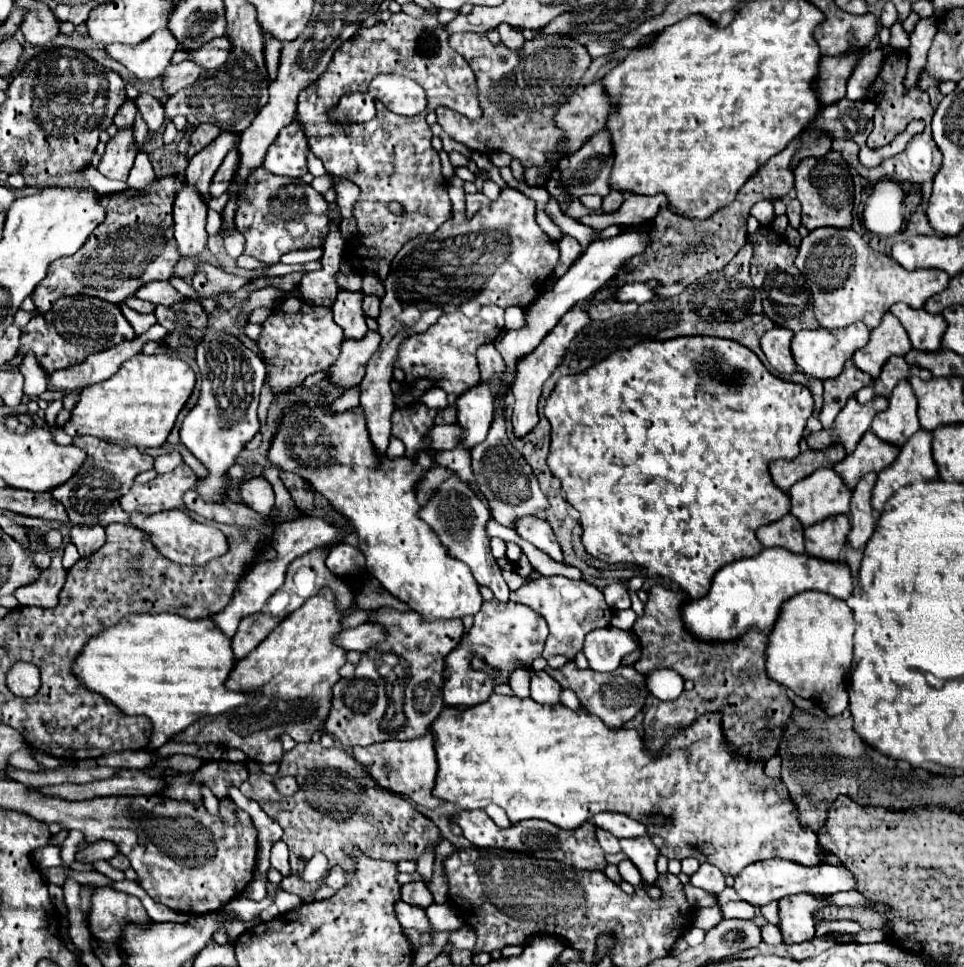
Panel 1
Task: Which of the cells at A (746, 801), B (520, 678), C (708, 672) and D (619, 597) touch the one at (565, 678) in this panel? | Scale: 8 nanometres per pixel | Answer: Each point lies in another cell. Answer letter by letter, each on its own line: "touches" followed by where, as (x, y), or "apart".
A: touches (600, 718)
B: apart
C: touches (638, 671)
D: apart

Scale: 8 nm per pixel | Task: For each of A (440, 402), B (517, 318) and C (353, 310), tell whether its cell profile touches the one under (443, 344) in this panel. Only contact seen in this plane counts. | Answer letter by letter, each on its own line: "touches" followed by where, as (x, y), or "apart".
A: touches (446, 394)
B: touches (504, 318)
C: apart

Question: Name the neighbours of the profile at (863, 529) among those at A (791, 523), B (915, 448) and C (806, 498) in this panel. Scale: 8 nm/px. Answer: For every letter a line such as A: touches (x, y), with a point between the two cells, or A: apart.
A: apart
B: touches (872, 491)
C: touches (849, 502)

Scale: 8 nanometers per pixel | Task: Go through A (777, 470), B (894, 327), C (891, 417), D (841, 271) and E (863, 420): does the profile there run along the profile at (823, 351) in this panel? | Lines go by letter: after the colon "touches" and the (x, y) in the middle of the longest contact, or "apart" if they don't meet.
A: apart
B: touches (863, 346)
C: apart
D: touches (847, 325)
E: apart

